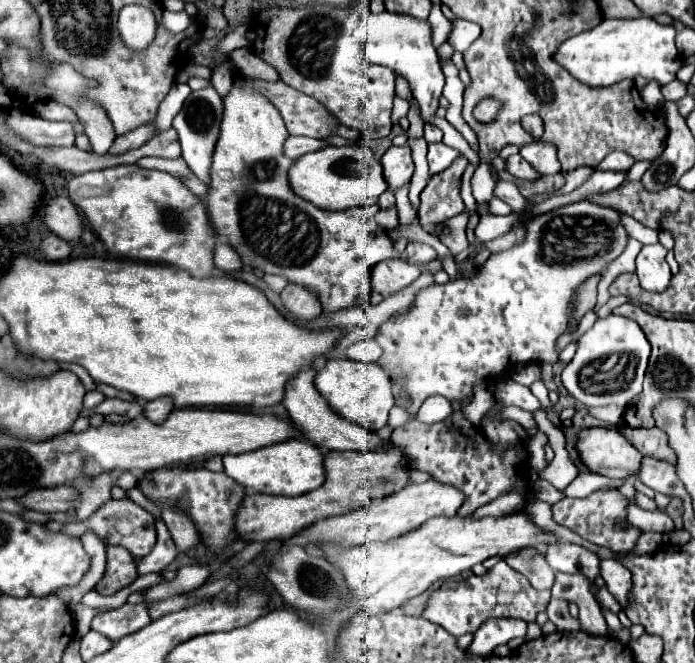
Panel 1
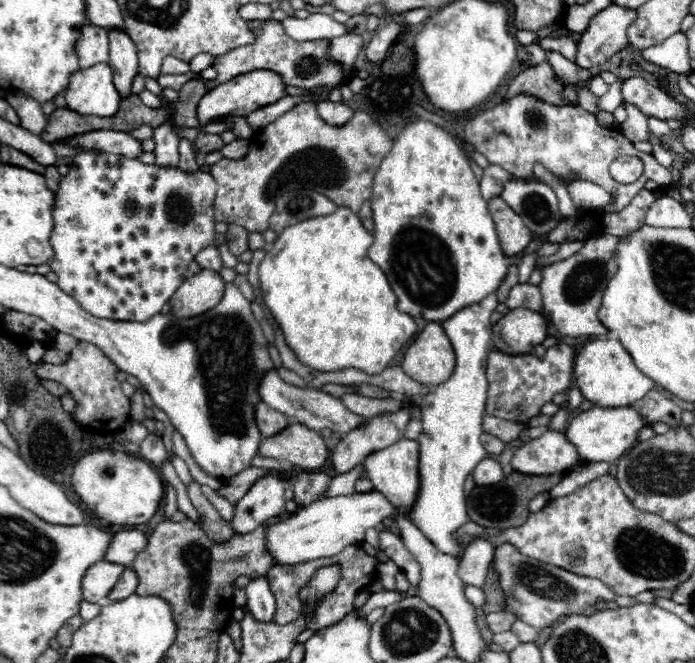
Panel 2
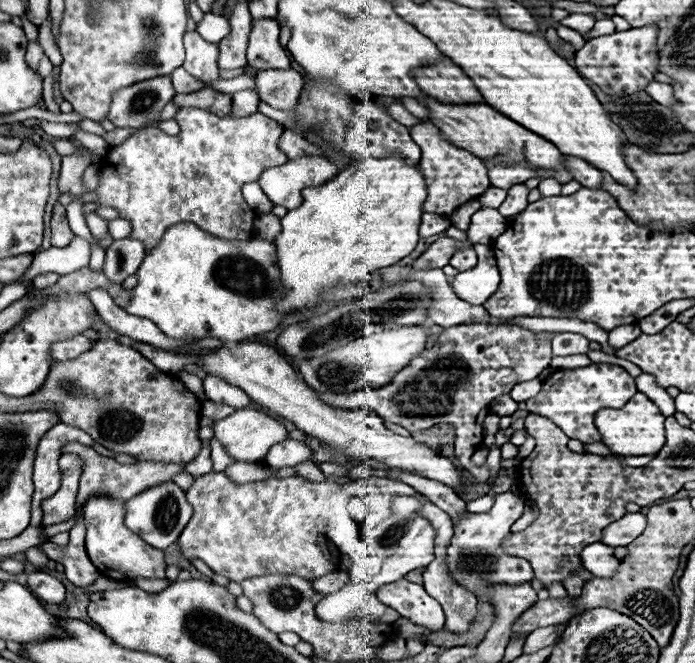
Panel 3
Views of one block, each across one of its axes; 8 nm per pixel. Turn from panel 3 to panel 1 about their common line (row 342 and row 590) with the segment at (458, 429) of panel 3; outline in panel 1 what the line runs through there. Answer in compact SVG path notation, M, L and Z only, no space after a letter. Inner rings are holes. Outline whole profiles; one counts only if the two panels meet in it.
M500 560L494 568L490 568L484 576L468 576L460 582L460 578L450 578L446 582L442 582L440 588L430 592L430 598L426 602L424 608L424 618L442 626L444 630L448 630L452 636L462 636L468 632L476 632L490 616L492 618L520 618L524 622L534 622L538 612L544 612L546 606L550 602L550 590L536 590L532 588L532 584L526 580L526 576L522 576L520 572L512 570L504 560Z

